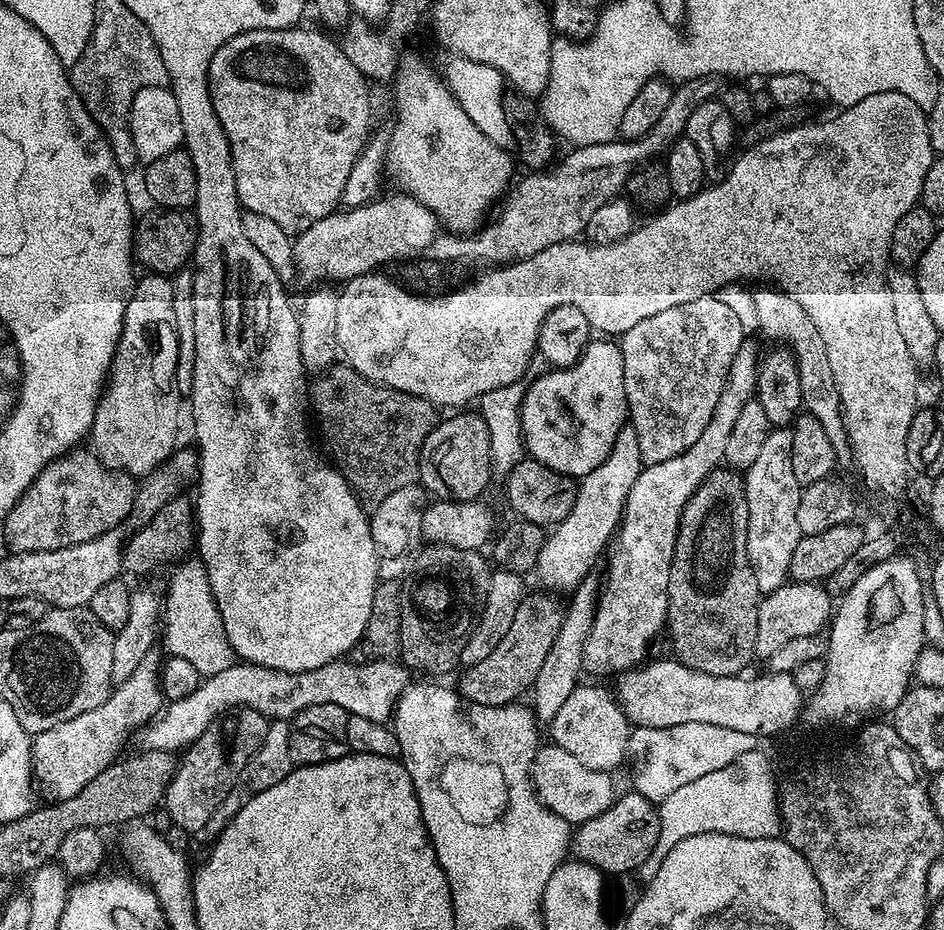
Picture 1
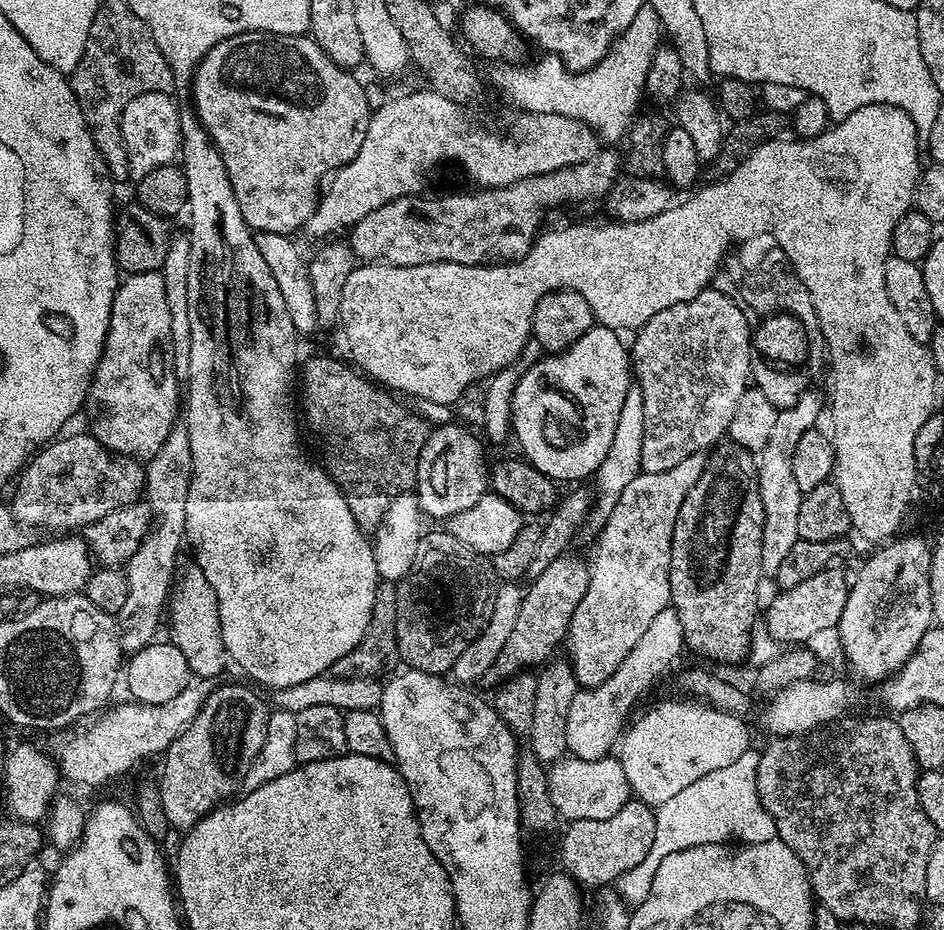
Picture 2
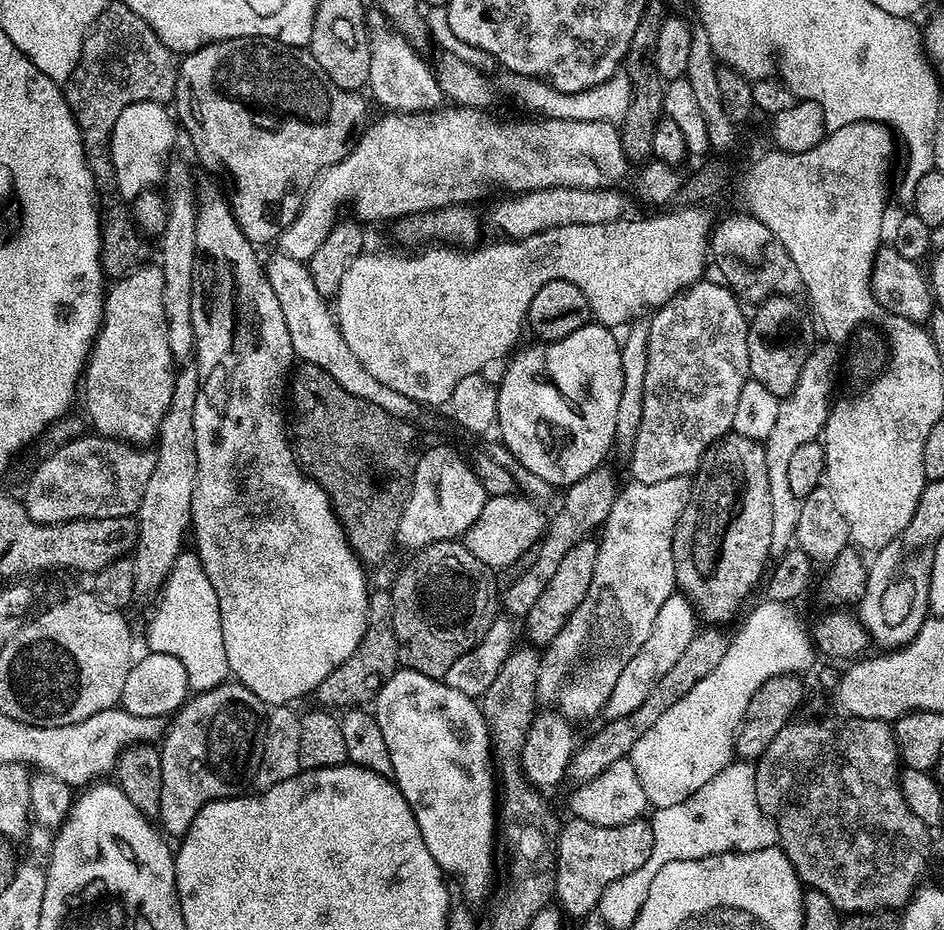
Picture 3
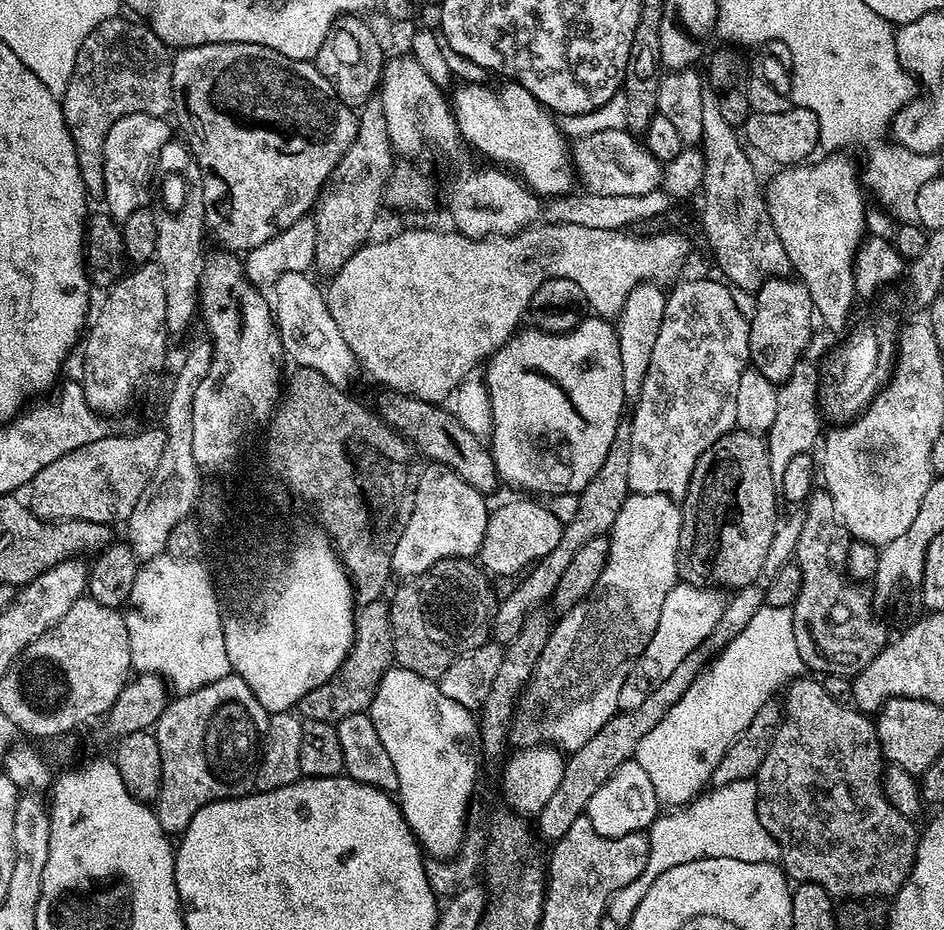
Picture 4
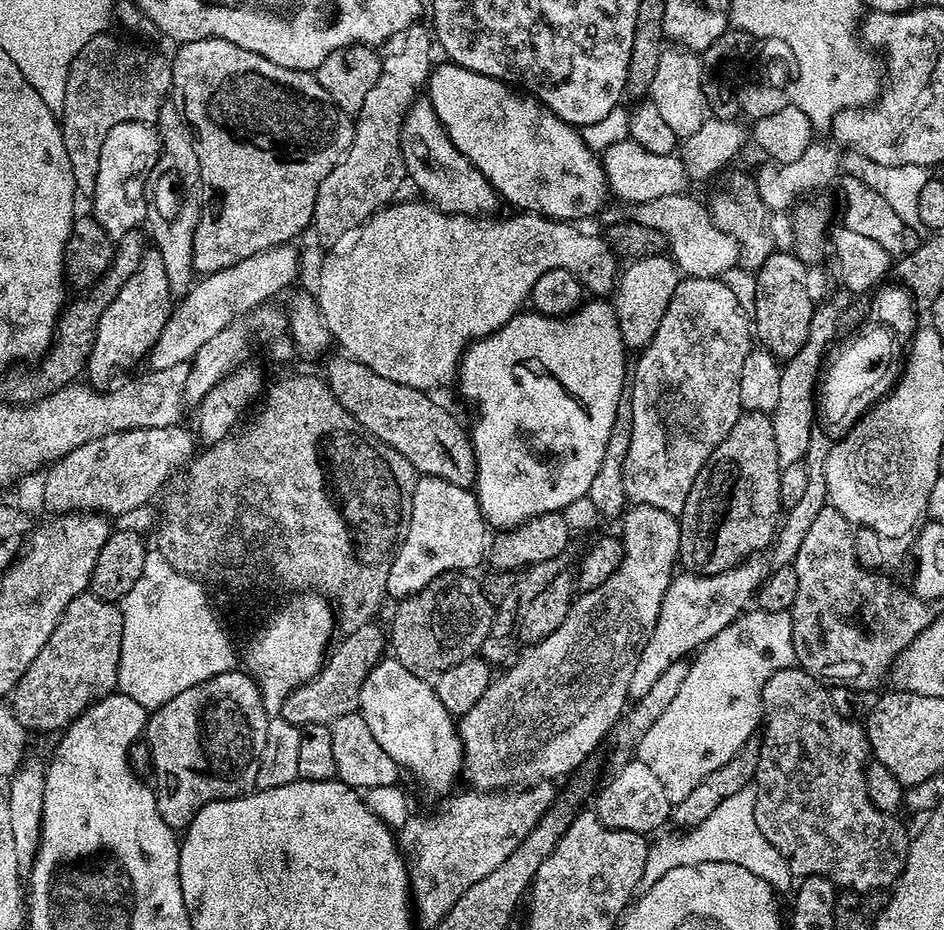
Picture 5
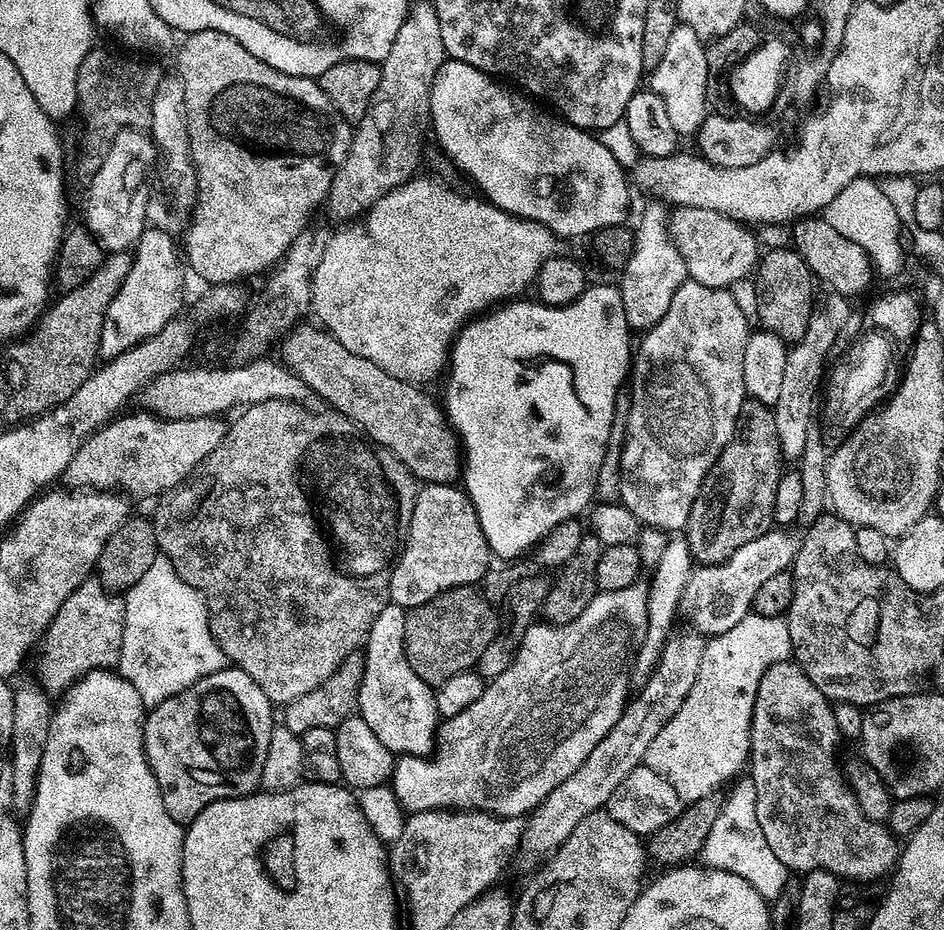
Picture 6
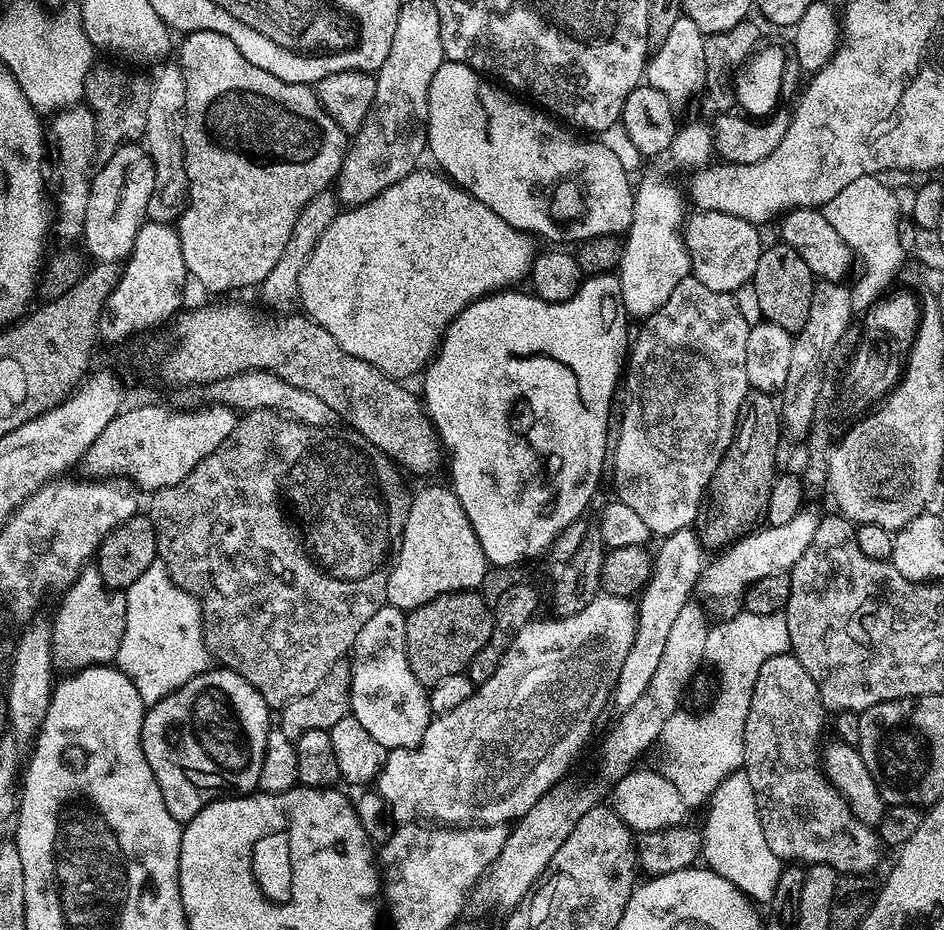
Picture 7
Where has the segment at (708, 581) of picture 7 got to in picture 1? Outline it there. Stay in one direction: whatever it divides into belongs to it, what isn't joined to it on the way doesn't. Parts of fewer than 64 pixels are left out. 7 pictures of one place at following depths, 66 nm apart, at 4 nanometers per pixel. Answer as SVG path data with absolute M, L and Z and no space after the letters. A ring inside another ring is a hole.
M586 684L577 685L548 725L554 744L569 751L584 766L607 772L627 757L631 729L614 694L602 686Z

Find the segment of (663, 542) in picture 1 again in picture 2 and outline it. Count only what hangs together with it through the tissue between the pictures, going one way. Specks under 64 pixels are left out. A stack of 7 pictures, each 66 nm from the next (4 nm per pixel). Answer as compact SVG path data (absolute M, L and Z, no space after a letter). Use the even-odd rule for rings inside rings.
M697 454L686 458L686 462L680 462L671 470L664 470L662 474L641 472L630 486L623 490L618 504L608 516L608 521L599 529L600 541L596 544L596 553L590 556L590 582L586 598L578 602L578 610L574 610L574 618L570 622L566 637L569 656L567 659L581 689L596 688L614 675L623 659L642 638L642 634L649 629L650 622L664 608L669 607L670 550L674 522L678 518L678 510L681 509L686 494L690 493L698 478L702 477L705 463L705 457Z

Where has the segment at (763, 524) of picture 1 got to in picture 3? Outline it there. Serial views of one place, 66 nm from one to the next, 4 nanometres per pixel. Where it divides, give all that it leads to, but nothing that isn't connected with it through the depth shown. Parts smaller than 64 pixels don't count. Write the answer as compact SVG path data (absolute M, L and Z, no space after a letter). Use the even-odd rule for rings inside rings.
M822 342L813 347L803 364L802 373L799 375L794 390L780 400L775 425L764 441L763 447L766 468L769 472L772 511L774 513L774 537L776 538L791 537L796 531L800 503L791 493L787 469L790 467L794 451L804 446L806 442L816 440L823 433L832 404L832 400L828 396L832 388L832 376L838 362L837 348L839 348L837 345L830 342Z

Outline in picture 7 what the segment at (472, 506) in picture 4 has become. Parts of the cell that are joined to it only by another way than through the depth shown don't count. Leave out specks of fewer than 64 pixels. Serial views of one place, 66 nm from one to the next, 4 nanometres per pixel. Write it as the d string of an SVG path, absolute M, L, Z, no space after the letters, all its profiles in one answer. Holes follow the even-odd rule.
M451 487L424 488L417 496L415 493L411 497L408 506L400 551L396 553L396 562L390 570L390 582L386 586L388 604L401 610L411 610L447 592L479 589L489 567L486 554L478 542L478 534L474 534L474 526L470 526L470 518L466 518L466 510L462 510L462 502L458 502Z

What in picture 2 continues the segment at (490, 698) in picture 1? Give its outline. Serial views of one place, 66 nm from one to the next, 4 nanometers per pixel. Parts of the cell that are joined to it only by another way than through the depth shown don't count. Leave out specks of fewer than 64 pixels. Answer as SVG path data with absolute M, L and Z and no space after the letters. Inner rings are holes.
M563 556L551 562L542 574L529 583L529 588L523 589L522 606L518 606L518 622L514 622L514 630L510 630L510 639L502 648L498 662L490 666L487 683L496 686L519 672L536 670L547 665L557 655L556 647L565 643L574 610L578 610L578 602L586 598L590 582L589 561L568 559Z

